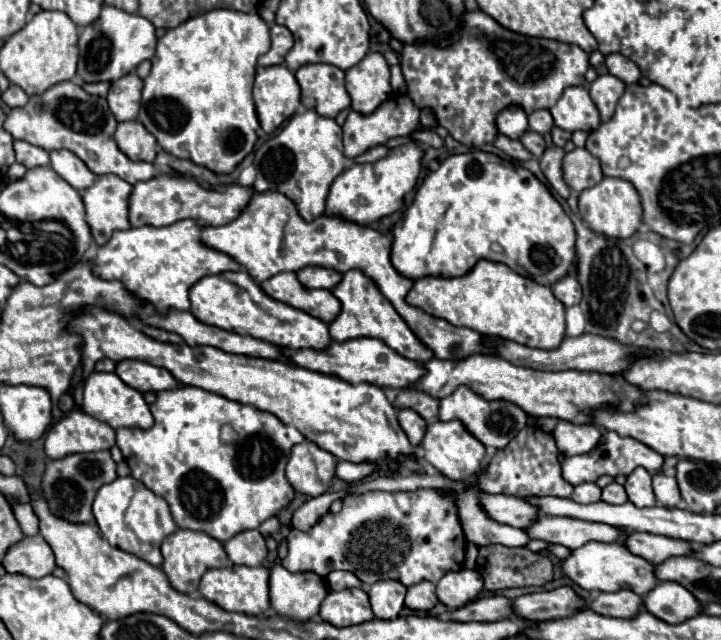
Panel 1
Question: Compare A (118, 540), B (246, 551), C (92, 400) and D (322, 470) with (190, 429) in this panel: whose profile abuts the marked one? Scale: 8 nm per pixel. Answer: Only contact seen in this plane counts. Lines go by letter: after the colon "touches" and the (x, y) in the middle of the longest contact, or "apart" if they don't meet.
A: touches (158, 495)
B: touches (238, 533)
C: touches (141, 427)
D: touches (286, 464)

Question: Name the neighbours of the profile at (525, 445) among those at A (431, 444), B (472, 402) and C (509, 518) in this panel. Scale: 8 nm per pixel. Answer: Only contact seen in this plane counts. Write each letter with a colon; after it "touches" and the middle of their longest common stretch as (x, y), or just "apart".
A: touches (484, 464)
B: touches (509, 441)
C: touches (501, 493)

